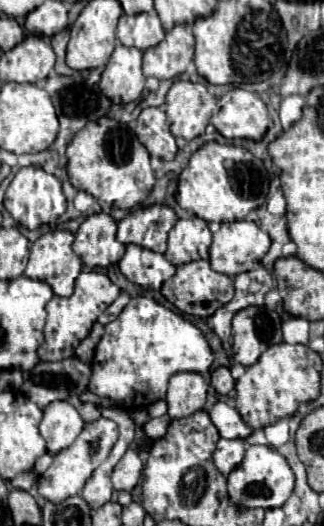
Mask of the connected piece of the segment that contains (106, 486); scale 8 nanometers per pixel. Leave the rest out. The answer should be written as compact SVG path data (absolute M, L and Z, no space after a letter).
M114 451L114 453L92 473L92 477L86 481L84 491L82 491L82 497L86 499L86 503L88 503L92 509L98 509L98 507L102 507L104 503L110 501L110 497L112 497L110 475L112 475L114 465L118 463L118 459L120 459L120 453Z

